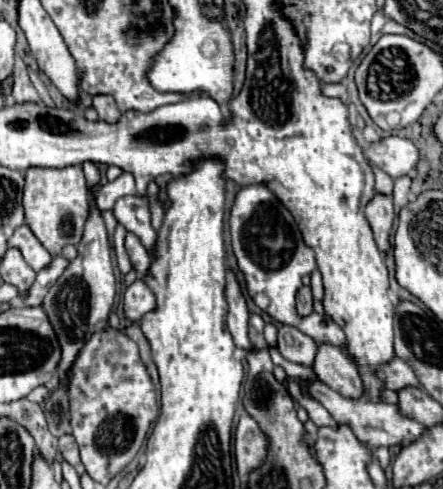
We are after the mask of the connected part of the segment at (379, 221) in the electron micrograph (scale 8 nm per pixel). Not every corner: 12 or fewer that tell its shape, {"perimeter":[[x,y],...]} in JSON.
{"perimeter":[[374,193],[366,221],[386,251],[394,223],[392,195]]}

